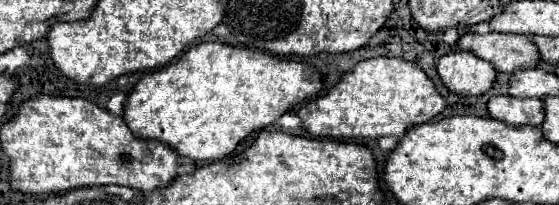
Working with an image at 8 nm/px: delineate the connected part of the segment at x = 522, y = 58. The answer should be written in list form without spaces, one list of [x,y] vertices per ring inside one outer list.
[[[466,32],[458,40],[458,46],[462,50],[474,52],[478,58],[492,62],[500,72],[506,72],[506,74],[536,68],[538,62],[542,60],[532,38],[520,36],[520,34]]]

